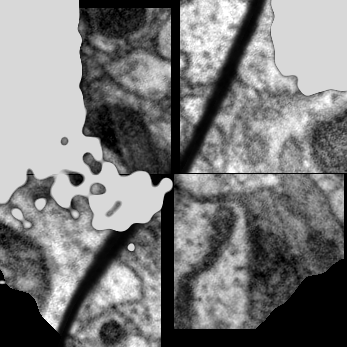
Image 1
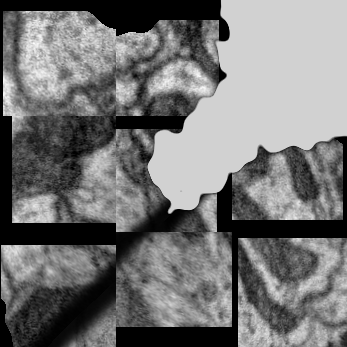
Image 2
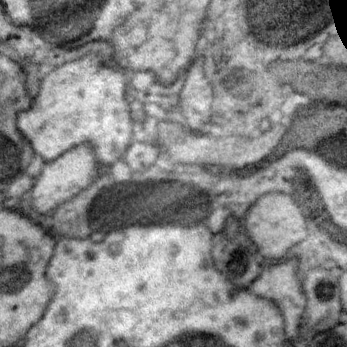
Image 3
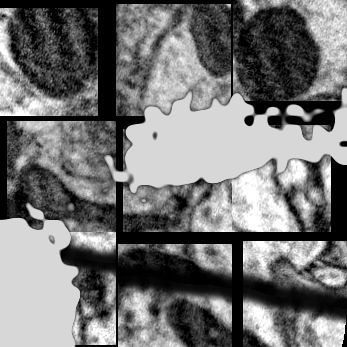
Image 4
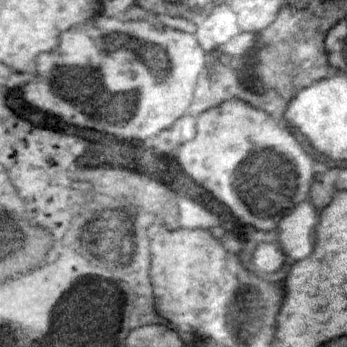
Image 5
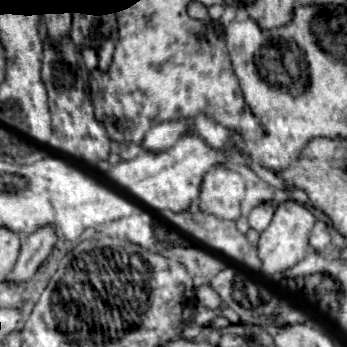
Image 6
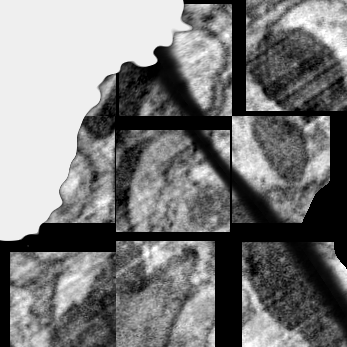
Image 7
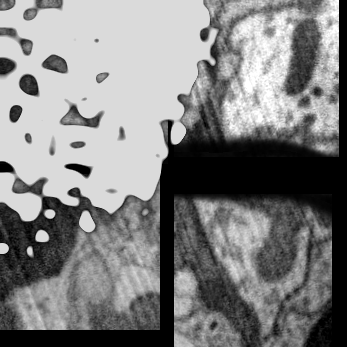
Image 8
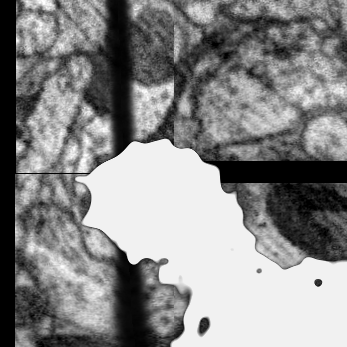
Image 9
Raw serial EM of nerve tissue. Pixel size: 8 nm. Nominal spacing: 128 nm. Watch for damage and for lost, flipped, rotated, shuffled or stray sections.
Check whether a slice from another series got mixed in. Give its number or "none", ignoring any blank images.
6

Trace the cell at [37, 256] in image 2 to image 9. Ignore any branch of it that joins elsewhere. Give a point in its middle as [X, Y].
[328, 138]

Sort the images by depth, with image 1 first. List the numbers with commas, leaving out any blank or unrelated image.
1, 3, 7, 4, 8, 2, 5, 9

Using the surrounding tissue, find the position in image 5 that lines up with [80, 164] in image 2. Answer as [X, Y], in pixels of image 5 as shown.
[202, 315]

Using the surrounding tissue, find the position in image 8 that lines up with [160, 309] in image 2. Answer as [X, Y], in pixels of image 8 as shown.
[136, 288]

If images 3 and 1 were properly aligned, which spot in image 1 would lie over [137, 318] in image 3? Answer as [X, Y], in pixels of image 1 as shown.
[23, 195]

